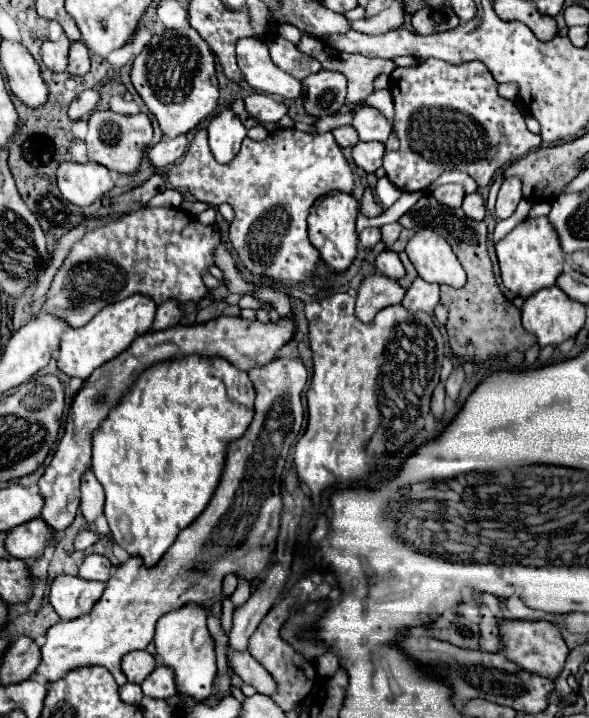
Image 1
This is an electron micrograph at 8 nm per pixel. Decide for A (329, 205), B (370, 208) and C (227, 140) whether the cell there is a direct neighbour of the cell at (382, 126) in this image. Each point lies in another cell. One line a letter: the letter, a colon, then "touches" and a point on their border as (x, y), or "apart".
A: apart
B: apart
C: apart

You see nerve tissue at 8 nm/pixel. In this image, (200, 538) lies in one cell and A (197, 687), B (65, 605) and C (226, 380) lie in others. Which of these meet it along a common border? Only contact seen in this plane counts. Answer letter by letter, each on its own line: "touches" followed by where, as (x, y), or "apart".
A: touches (171, 611)
B: touches (91, 609)
C: touches (216, 484)

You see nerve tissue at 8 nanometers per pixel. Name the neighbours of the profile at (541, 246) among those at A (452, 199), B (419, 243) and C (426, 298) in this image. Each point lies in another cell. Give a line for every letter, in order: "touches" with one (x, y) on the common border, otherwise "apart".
A: apart
B: apart
C: apart

